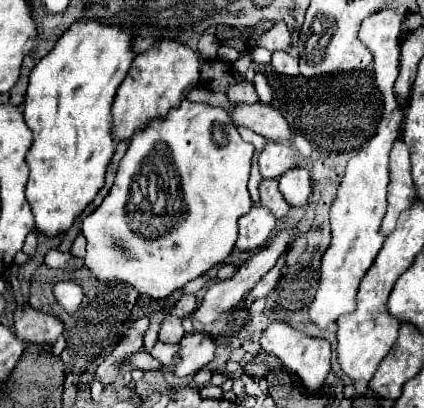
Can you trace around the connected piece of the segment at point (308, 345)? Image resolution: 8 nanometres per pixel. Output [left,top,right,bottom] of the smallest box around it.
[261,322,331,392]

